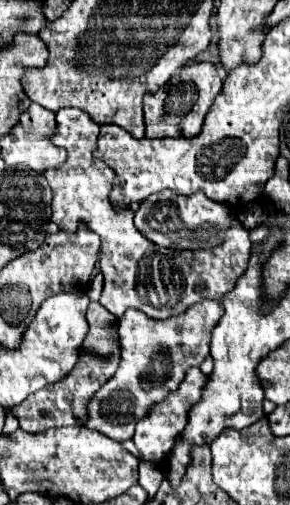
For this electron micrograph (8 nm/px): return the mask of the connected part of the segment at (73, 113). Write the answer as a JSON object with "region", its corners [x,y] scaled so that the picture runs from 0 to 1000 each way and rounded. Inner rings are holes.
{"region":[[[214,214],[193,226],[200,261],[186,285],[234,297],[228,325],[166,337],[152,349],[179,372],[179,440],[207,455],[262,459],[269,444],[297,444],[345,475],[345,535],[359,543],[359,574],[345,602],[393,626],[421,626],[441,610],[503,618],[517,630],[586,630],[648,614],[683,586],[759,594],[793,578],[821,547],[848,535],[862,507],[855,459],[807,440],[786,471],[752,491],[724,495],[545,495],[462,448],[448,412],[400,412],[379,400],[379,380],[400,345],[352,317],[317,309],[338,273],[338,246],[269,214]],[[510,483],[510,487],[503,487]]]}

